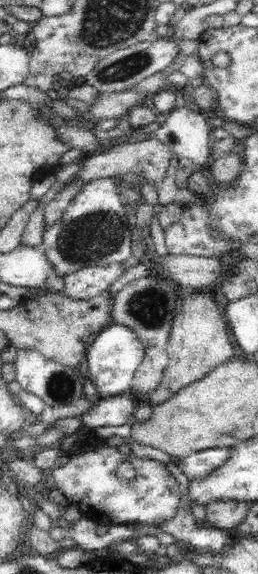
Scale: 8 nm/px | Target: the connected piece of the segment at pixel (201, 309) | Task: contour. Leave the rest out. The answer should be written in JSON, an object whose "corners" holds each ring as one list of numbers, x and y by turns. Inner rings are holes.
{"corners":[[193,289,179,292,181,292,179,313,174,317,167,346,169,363,163,373,162,381,153,390,141,395,150,406,168,401,183,387,202,379,217,365,235,357,232,334,225,315,220,312,216,302,204,293,194,293]]}

